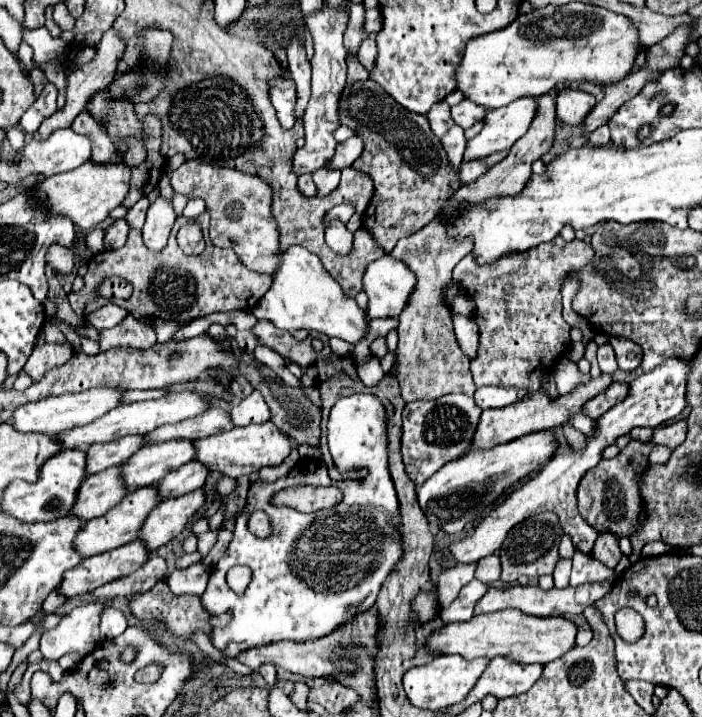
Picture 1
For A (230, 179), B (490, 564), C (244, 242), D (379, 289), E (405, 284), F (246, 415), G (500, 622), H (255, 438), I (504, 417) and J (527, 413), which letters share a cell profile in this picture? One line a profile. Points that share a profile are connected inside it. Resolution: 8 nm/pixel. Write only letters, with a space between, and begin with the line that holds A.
A C
B
D E
F
G
H
I J

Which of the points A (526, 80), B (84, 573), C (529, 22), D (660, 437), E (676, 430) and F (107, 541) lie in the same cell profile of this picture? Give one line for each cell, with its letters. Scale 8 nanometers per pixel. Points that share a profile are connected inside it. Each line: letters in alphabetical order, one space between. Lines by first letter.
A C
B
D E
F

